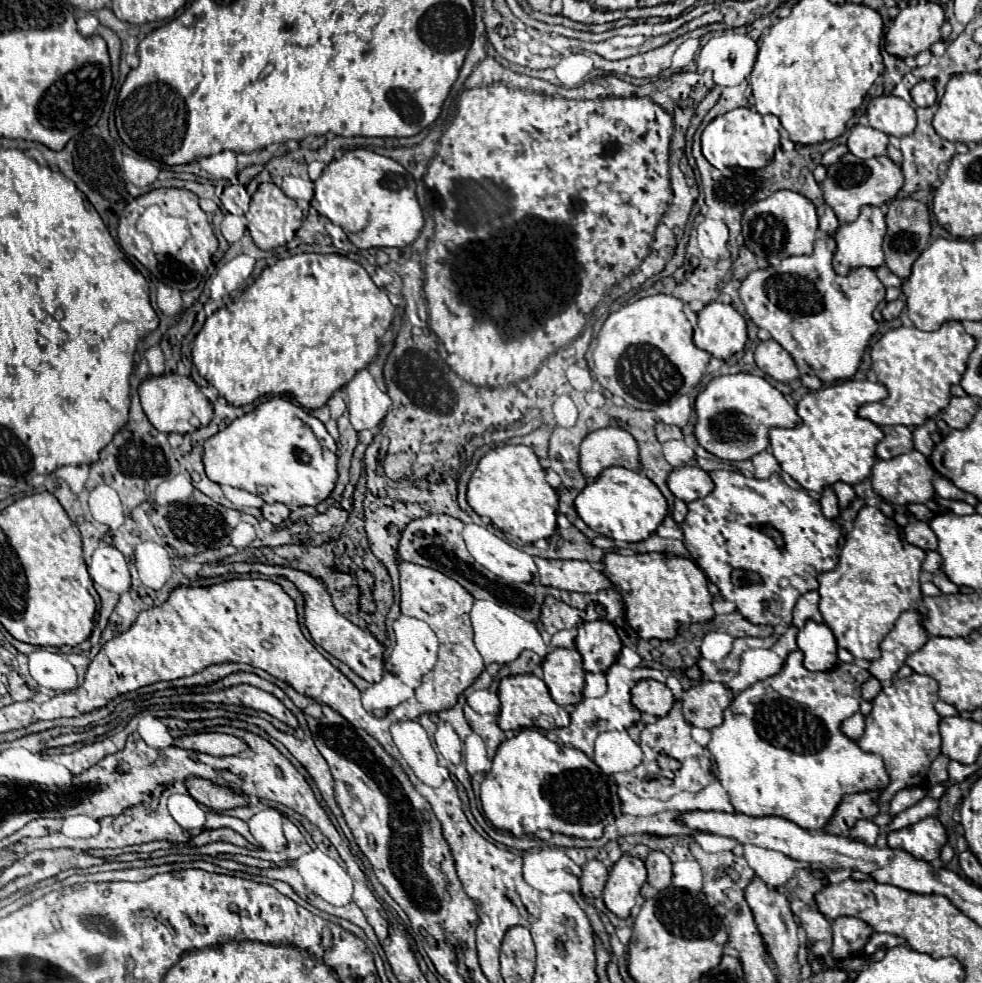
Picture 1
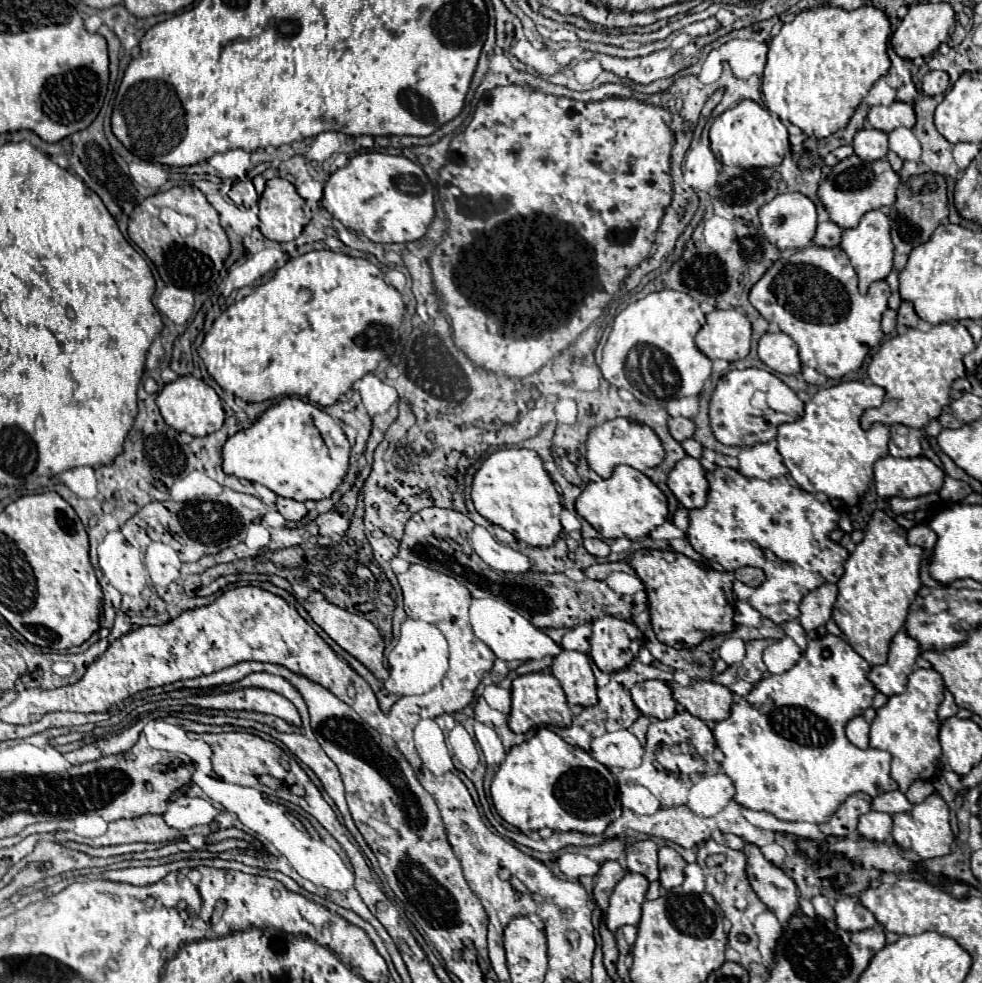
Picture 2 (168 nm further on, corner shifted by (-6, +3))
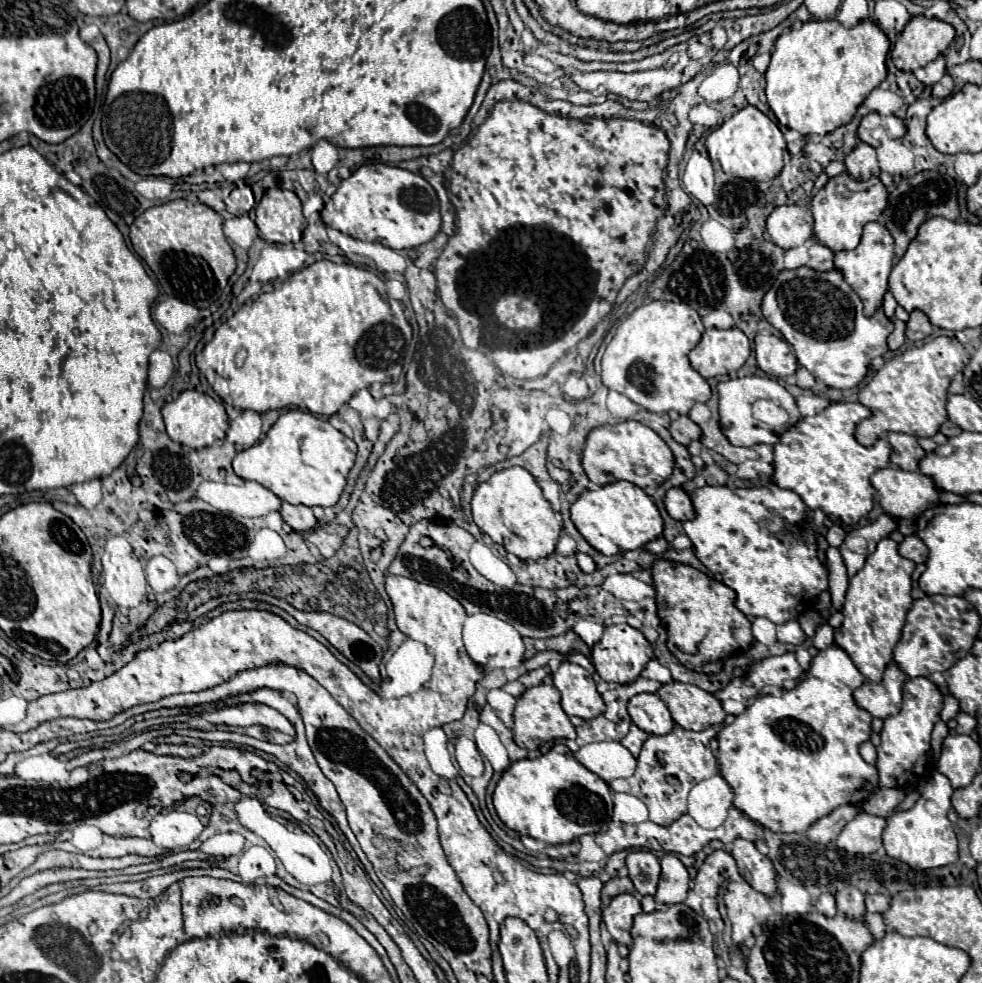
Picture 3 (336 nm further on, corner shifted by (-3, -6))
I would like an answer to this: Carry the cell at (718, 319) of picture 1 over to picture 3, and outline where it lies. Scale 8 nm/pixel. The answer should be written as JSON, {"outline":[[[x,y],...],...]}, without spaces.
{"outline":[[[708,328],[690,352],[690,364],[704,378],[738,372],[750,356],[750,340],[738,328]]]}

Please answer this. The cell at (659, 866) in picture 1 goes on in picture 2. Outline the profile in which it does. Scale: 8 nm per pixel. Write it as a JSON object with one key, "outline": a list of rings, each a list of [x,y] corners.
{"outline":[[[661,847],[659,849],[659,883],[663,889],[673,889],[683,883],[683,869],[685,869],[685,859],[671,847]]]}

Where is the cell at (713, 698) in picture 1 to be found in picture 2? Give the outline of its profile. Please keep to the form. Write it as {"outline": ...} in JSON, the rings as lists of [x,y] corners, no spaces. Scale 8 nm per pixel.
{"outline":[[[693,681],[687,687],[671,683],[673,699],[691,715],[703,719],[705,723],[723,721],[731,713],[733,693],[713,681]]]}

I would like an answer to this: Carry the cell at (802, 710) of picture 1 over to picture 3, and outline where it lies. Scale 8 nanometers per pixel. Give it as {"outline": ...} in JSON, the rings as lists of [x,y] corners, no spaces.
{"outline":[[[832,644],[830,648],[820,650],[820,652],[814,656],[814,660],[812,660],[808,672],[804,674],[804,680],[800,680],[800,682],[796,684],[796,688],[784,690],[780,696],[772,696],[772,694],[768,694],[768,696],[758,696],[742,714],[734,716],[732,724],[726,724],[726,726],[718,732],[718,762],[720,762],[720,774],[722,774],[722,778],[732,786],[732,790],[734,790],[734,806],[736,806],[740,812],[744,812],[746,816],[750,816],[750,820],[762,824],[764,828],[768,828],[768,830],[772,830],[772,832],[800,832],[800,834],[804,834],[816,820],[828,816],[828,814],[830,814],[832,810],[836,810],[838,806],[844,806],[844,804],[860,804],[860,802],[868,800],[868,798],[878,790],[878,770],[876,770],[876,766],[866,764],[866,762],[862,760],[862,756],[858,754],[858,746],[860,746],[864,740],[868,740],[868,736],[870,736],[870,722],[872,722],[870,712],[862,710],[862,708],[856,704],[856,700],[854,700],[854,690],[856,690],[862,682],[864,682],[864,676],[862,676],[862,674],[858,672],[858,668],[852,664],[850,656],[848,656],[840,646]]]}

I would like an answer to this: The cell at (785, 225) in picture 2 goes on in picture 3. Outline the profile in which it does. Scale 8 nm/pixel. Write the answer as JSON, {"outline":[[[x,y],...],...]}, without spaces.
{"outline":[[[776,206],[766,222],[766,232],[782,250],[802,246],[812,234],[812,212],[808,206]]]}

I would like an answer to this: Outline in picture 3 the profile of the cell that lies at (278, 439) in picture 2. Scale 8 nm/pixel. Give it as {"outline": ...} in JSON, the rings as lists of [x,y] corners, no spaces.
{"outline":[[[302,410],[284,412],[266,436],[236,454],[232,468],[244,480],[254,480],[274,492],[280,500],[304,506],[334,506],[346,486],[350,468],[354,466],[354,440],[336,432],[328,420]]]}

